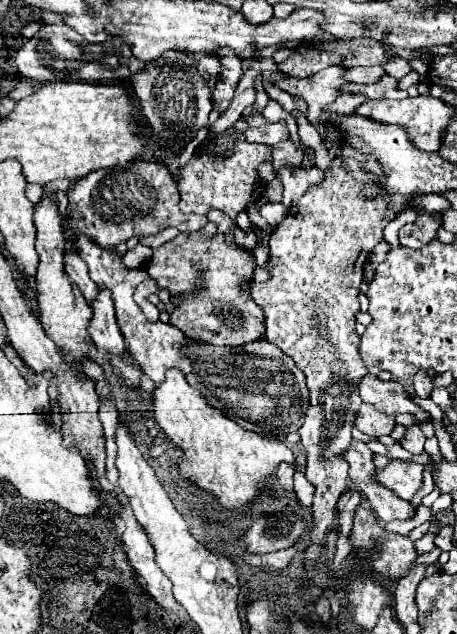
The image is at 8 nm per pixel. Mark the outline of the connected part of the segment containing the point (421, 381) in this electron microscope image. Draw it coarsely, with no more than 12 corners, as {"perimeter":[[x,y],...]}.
{"perimeter":[[425,371],[413,377],[415,395],[431,397],[433,383]]}

